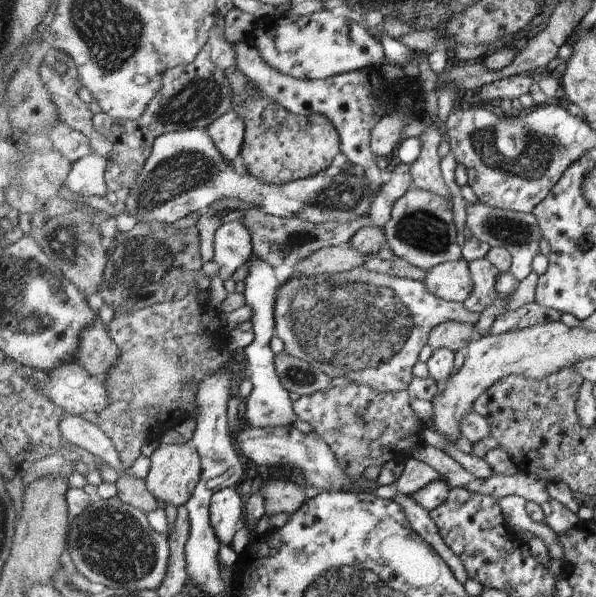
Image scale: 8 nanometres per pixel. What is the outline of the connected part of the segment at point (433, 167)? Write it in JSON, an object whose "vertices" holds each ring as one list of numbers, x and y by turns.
{"vertices":[[433,117,433,123,418,138,421,140,421,153,411,164,413,186,435,192,444,198,452,198,440,171,441,158,438,155,438,145,444,141,437,129,438,118]]}

